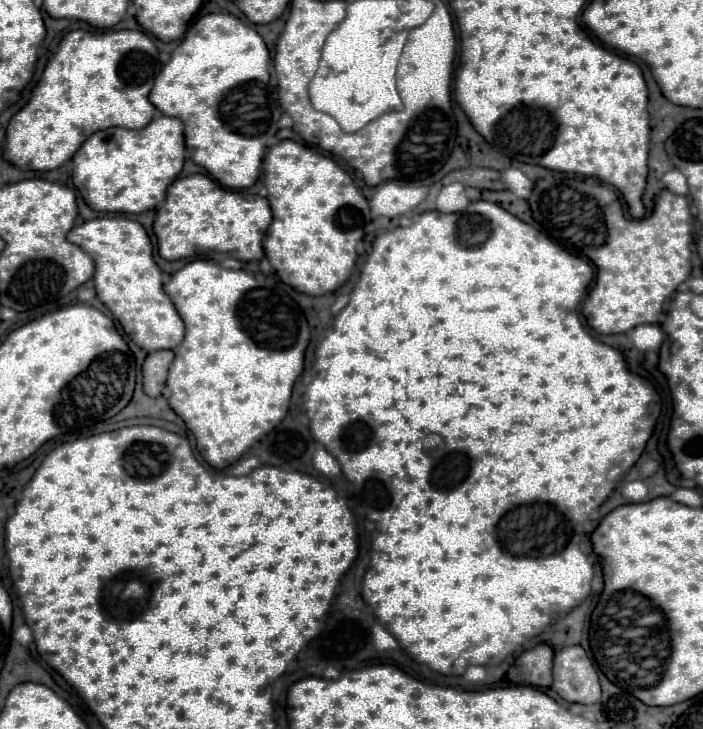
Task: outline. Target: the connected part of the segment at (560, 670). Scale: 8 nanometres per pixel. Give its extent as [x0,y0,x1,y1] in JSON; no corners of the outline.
[553,645,601,703]

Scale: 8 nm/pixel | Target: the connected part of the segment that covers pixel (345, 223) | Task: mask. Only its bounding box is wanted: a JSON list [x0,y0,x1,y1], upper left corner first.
[263,141,371,295]

